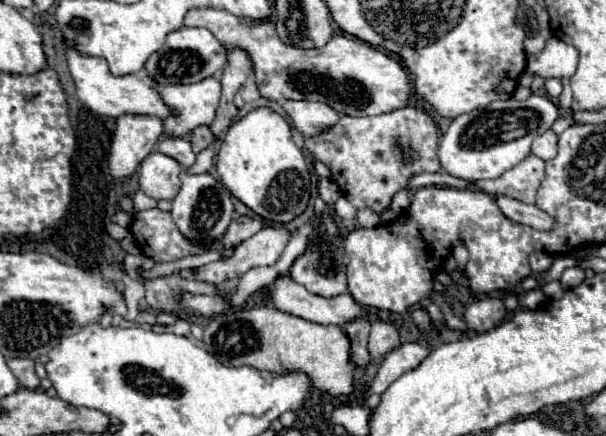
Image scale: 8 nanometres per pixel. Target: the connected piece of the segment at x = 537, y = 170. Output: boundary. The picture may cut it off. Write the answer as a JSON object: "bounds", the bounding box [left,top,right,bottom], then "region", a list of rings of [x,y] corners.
{"bounds":[476,155,544,203],"region":[[[528,155],[520,165],[508,169],[498,179],[488,179],[488,181],[476,181],[476,187],[492,197],[512,197],[522,203],[534,203],[538,187],[544,179],[544,161]]]}

